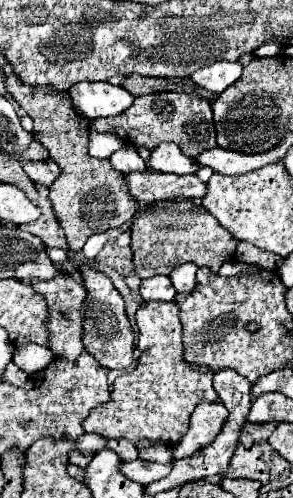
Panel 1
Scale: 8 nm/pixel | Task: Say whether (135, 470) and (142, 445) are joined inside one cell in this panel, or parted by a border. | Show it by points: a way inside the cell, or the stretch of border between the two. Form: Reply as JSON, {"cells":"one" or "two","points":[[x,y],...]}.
{"cells":"two","points":[[138,459],[143,459],[149,462],[156,462],[159,464],[174,462]]}

